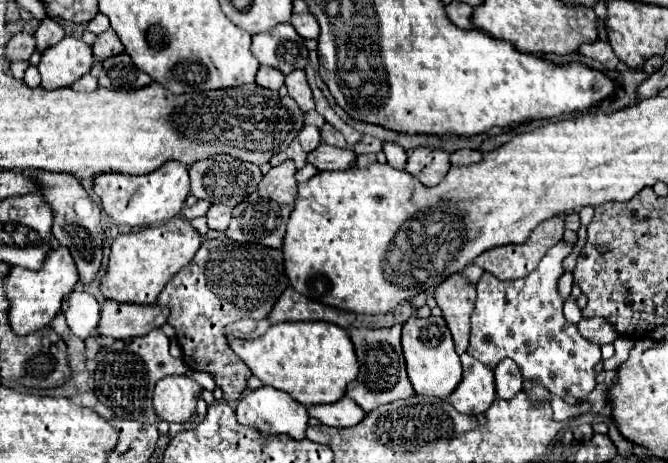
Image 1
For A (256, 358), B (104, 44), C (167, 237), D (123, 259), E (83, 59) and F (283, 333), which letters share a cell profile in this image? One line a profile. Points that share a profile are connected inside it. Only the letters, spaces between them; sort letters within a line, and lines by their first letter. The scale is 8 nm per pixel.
A F
B
C D
E

